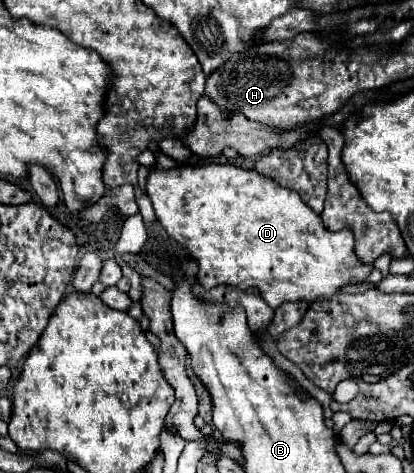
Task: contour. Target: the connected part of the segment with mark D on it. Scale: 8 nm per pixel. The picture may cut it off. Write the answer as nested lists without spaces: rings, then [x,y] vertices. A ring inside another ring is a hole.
[[[201,164],[201,166],[175,166],[169,170],[151,168],[145,190],[153,202],[155,216],[165,232],[185,248],[187,256],[197,260],[197,284],[211,290],[219,284],[235,288],[257,288],[271,308],[283,302],[307,300],[315,302],[321,296],[335,296],[339,286],[367,280],[371,264],[359,262],[353,252],[353,232],[329,232],[321,216],[315,214],[297,192],[281,188],[271,178],[259,176],[255,170],[243,170],[233,164]]]

